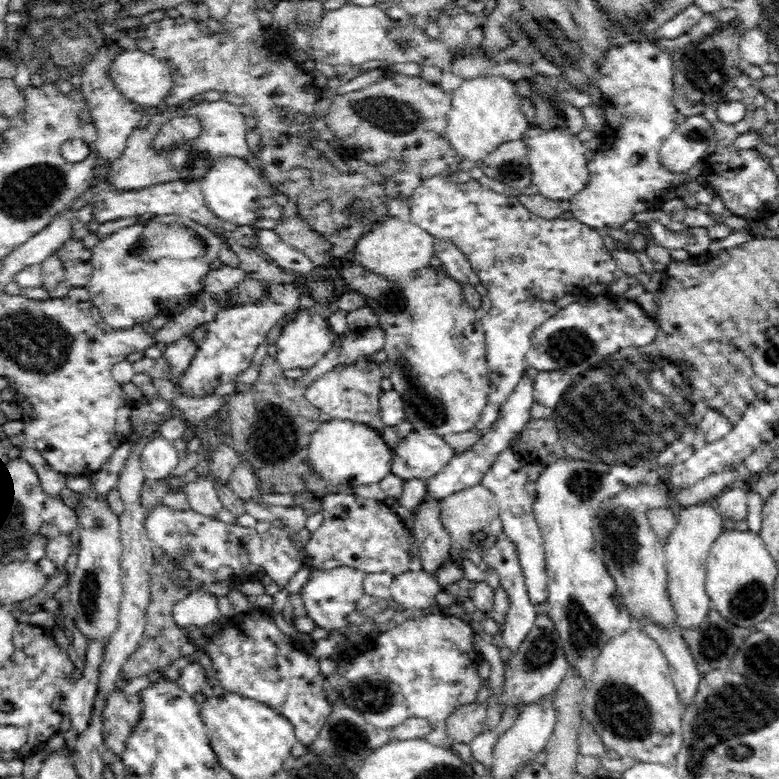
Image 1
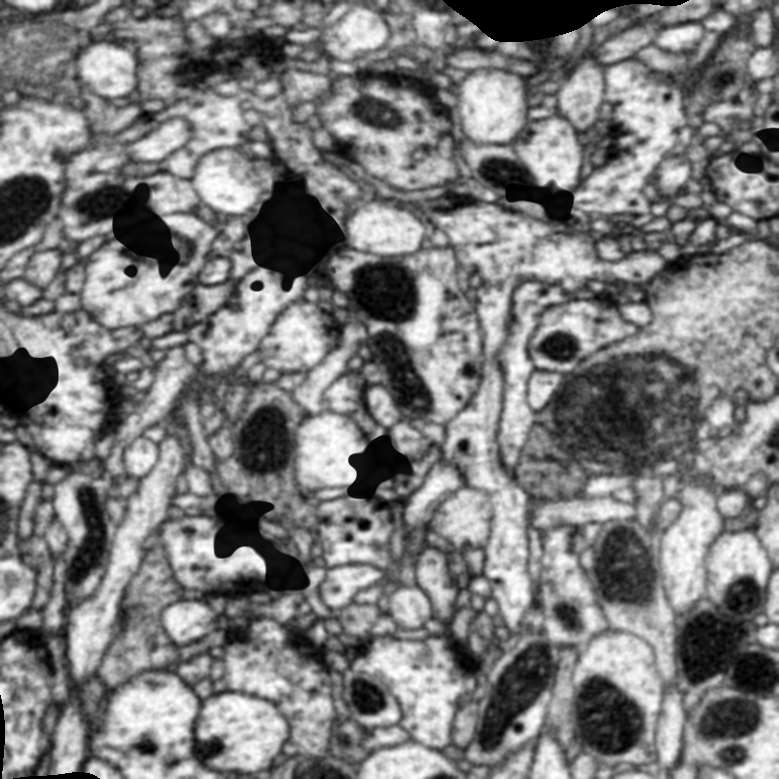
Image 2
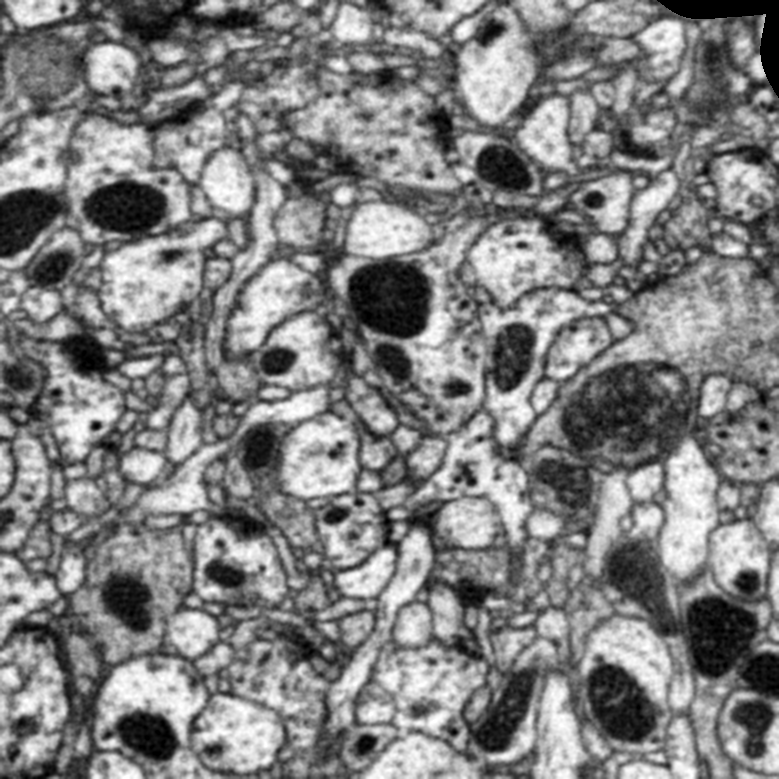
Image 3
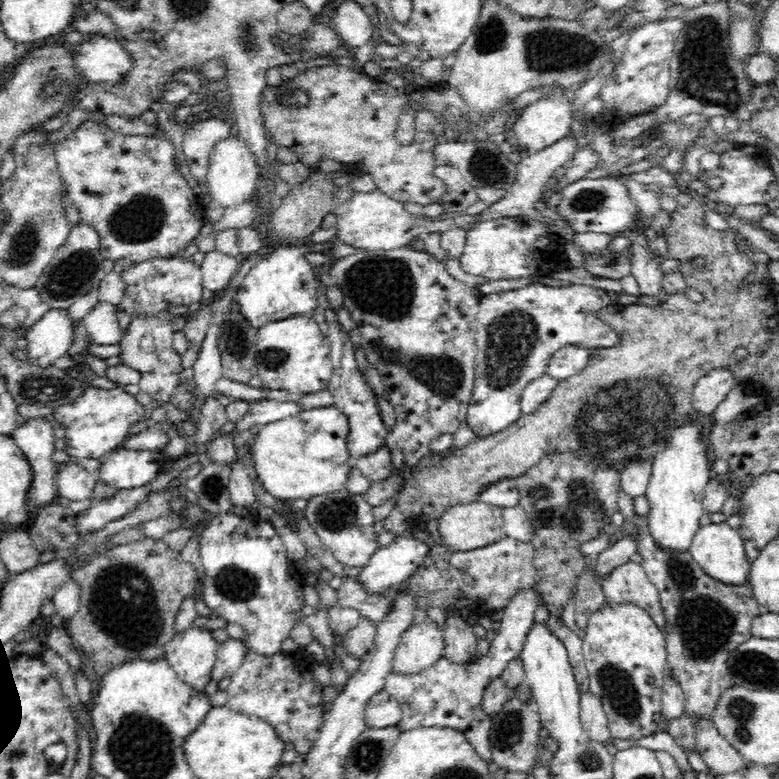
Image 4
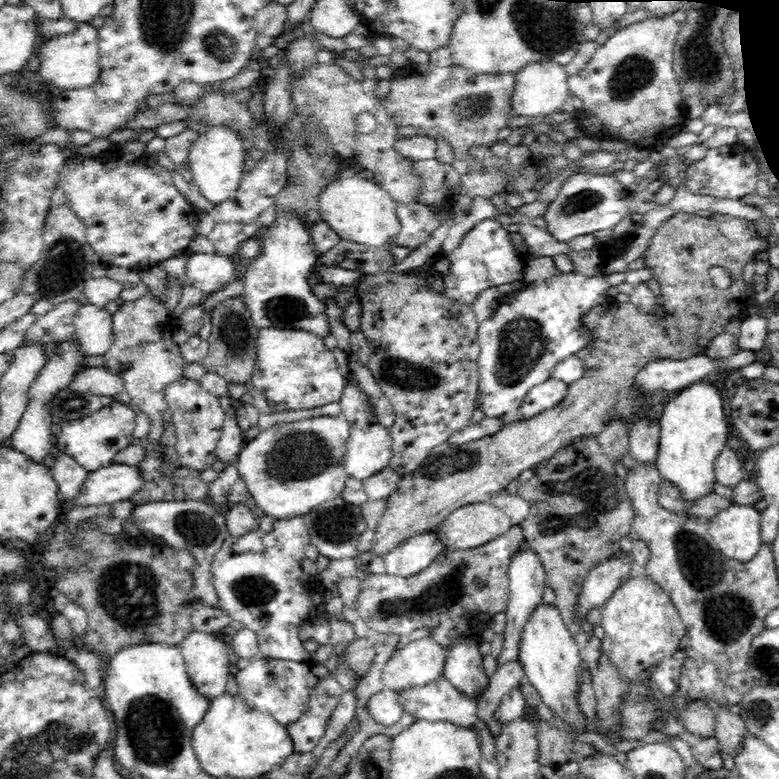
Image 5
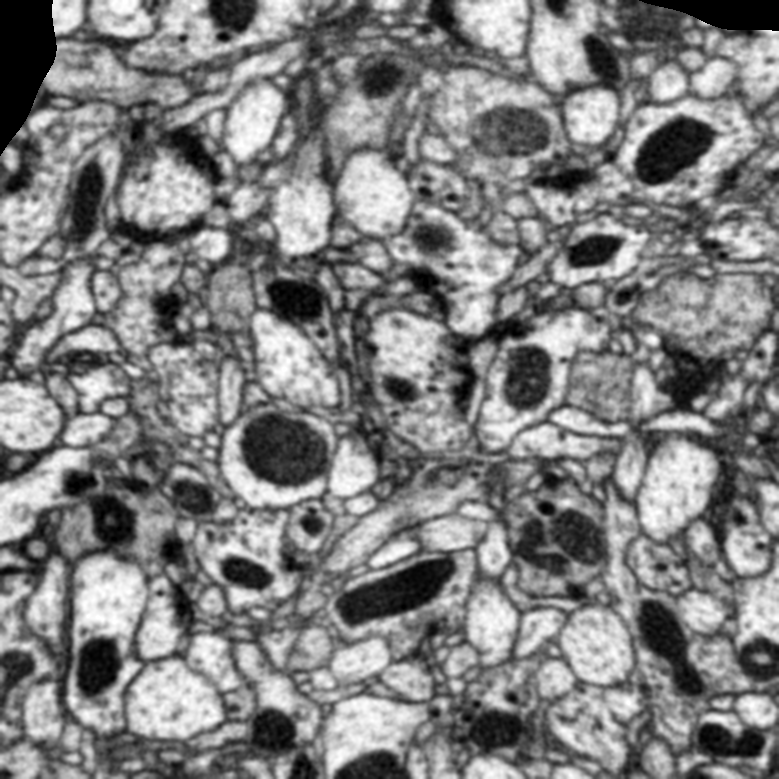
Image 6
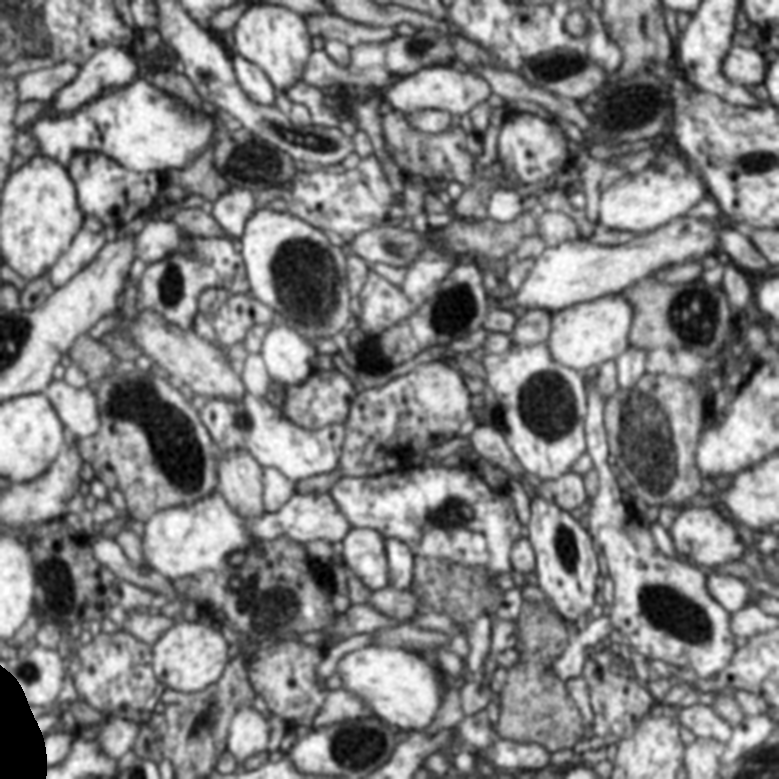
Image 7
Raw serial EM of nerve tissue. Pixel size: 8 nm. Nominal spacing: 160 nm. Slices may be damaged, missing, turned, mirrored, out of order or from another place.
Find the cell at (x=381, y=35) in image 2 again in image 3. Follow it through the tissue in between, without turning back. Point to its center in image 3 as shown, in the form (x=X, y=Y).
(x=353, y=25)

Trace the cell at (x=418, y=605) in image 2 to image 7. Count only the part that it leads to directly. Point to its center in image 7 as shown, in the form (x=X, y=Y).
(x=77, y=409)

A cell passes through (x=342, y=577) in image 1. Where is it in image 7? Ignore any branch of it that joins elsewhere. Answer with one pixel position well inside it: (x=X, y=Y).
(x=269, y=439)

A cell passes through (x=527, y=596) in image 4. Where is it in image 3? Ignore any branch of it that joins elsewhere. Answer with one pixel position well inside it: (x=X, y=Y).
(x=430, y=687)

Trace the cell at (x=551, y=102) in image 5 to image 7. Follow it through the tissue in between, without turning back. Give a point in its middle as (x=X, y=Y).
(x=706, y=538)

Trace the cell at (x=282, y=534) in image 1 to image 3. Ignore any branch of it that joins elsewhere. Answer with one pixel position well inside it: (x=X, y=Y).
(x=234, y=563)

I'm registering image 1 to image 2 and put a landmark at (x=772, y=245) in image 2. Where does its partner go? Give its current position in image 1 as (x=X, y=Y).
(x=770, y=247)

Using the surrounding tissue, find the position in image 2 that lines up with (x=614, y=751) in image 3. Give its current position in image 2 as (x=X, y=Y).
(x=602, y=761)

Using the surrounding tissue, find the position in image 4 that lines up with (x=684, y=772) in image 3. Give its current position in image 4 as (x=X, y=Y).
(x=676, y=762)

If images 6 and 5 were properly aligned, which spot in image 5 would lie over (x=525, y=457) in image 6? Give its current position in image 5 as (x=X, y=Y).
(x=532, y=428)

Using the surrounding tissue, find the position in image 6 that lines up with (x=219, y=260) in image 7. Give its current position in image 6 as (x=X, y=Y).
(x=250, y=530)

